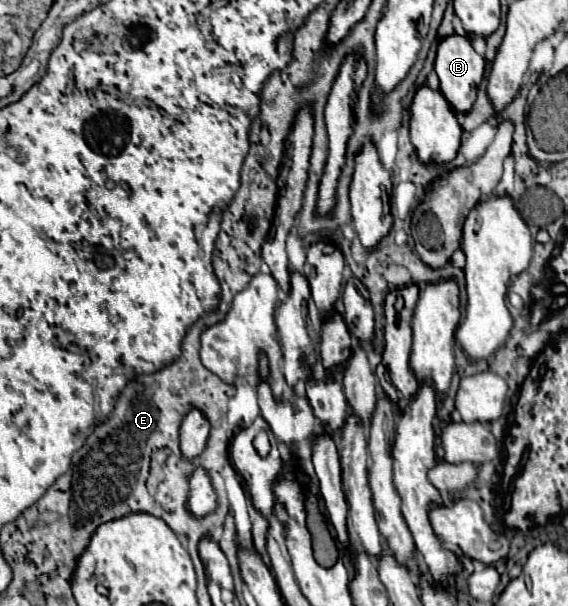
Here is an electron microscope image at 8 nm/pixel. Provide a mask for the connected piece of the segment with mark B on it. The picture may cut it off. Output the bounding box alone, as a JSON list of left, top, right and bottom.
[434,34,486,114]

